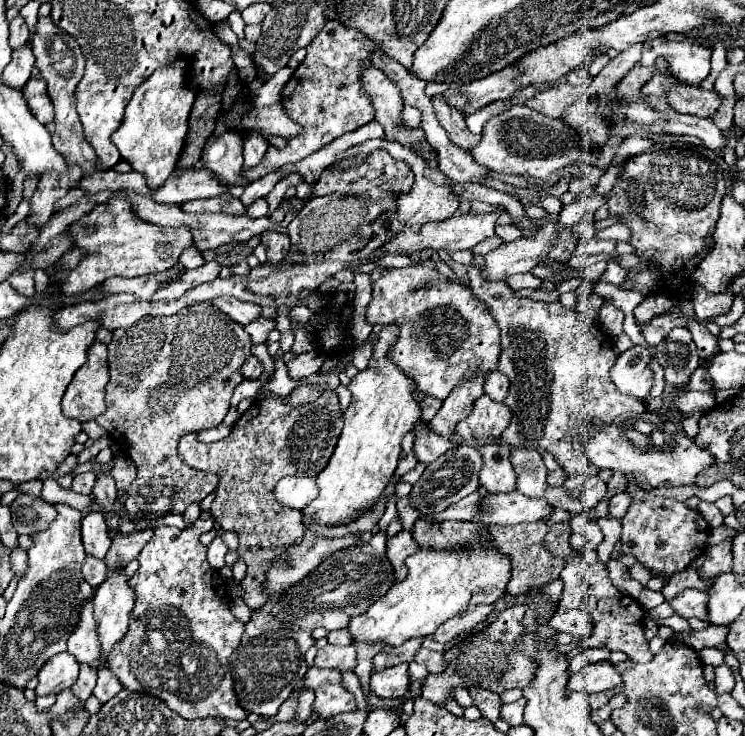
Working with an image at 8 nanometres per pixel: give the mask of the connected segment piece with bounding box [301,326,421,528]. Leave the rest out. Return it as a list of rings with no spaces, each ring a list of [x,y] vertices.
[[[397,326],[381,330],[369,368],[359,372],[349,384],[353,396],[343,414],[343,430],[329,464],[315,478],[319,496],[301,510],[305,520],[315,520],[327,528],[339,526],[341,520],[357,520],[381,498],[397,468],[401,440],[413,428],[413,422],[421,418],[419,404],[411,396],[415,382],[385,358],[387,348],[397,342],[397,334]]]

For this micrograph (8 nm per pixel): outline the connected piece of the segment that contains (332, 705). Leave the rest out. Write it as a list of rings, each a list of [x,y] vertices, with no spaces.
[[[313,664],[303,678],[303,688],[315,692],[315,704],[311,710],[317,712],[319,718],[331,718],[357,710],[353,694],[349,694],[341,684],[339,670],[327,670]]]

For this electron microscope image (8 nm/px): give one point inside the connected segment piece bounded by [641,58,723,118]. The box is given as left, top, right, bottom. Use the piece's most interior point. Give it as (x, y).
(687, 99)

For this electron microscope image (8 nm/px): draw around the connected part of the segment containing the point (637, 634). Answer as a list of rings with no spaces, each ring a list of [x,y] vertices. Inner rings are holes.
[[[603,570],[603,582],[597,586],[581,586],[581,582],[573,582],[573,592],[571,594],[583,594],[583,608],[591,614],[593,618],[593,632],[581,640],[583,648],[607,648],[607,650],[621,650],[625,652],[633,662],[649,662],[653,654],[649,652],[649,644],[643,636],[643,624],[645,622],[645,610],[641,604],[623,592],[619,592],[607,572]]]

